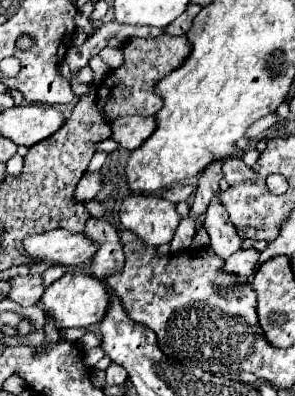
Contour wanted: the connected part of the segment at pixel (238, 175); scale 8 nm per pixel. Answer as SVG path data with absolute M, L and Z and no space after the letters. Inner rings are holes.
M235 154L235 158L225 158L223 160L223 172L225 172L225 180L229 184L235 184L235 182L241 182L245 178L253 178L255 176L251 172L251 168L245 166L241 156L237 156L237 154Z

